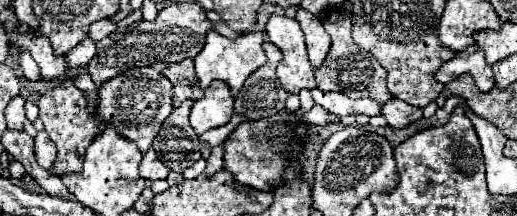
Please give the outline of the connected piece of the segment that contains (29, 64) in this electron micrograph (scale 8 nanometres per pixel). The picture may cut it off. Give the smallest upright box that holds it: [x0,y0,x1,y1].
[18,51,40,81]

